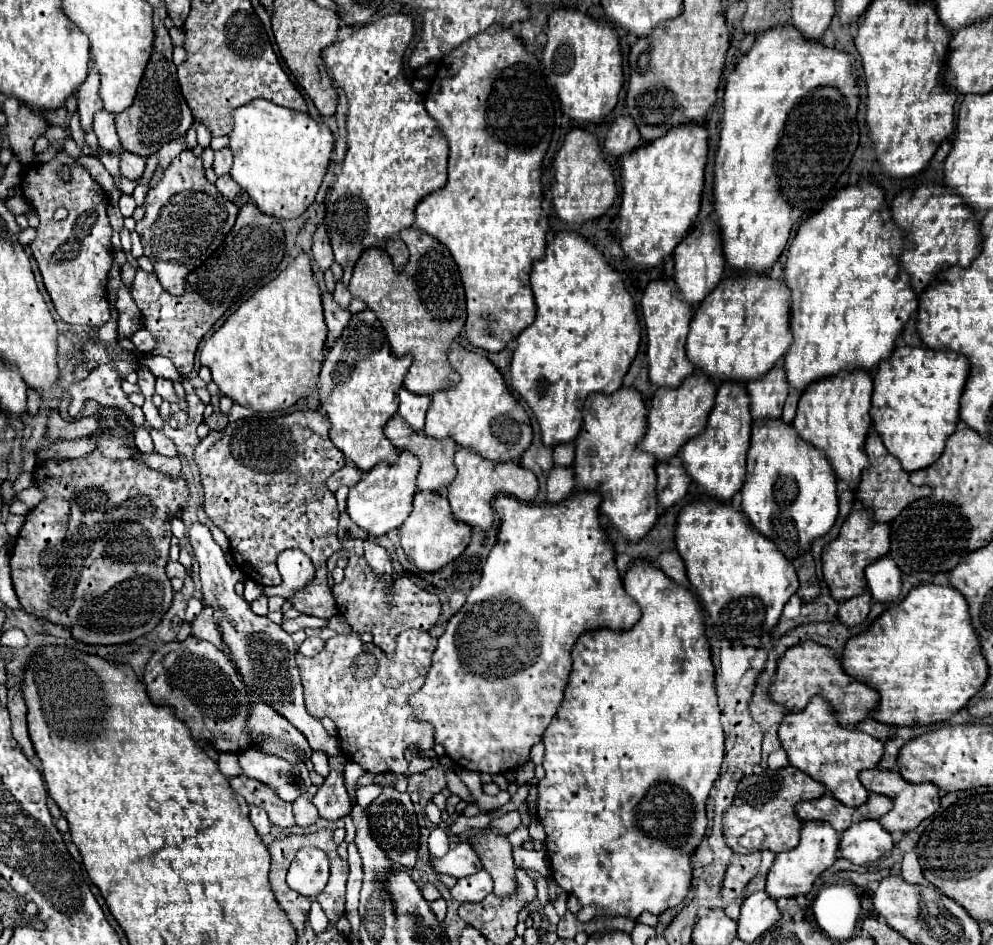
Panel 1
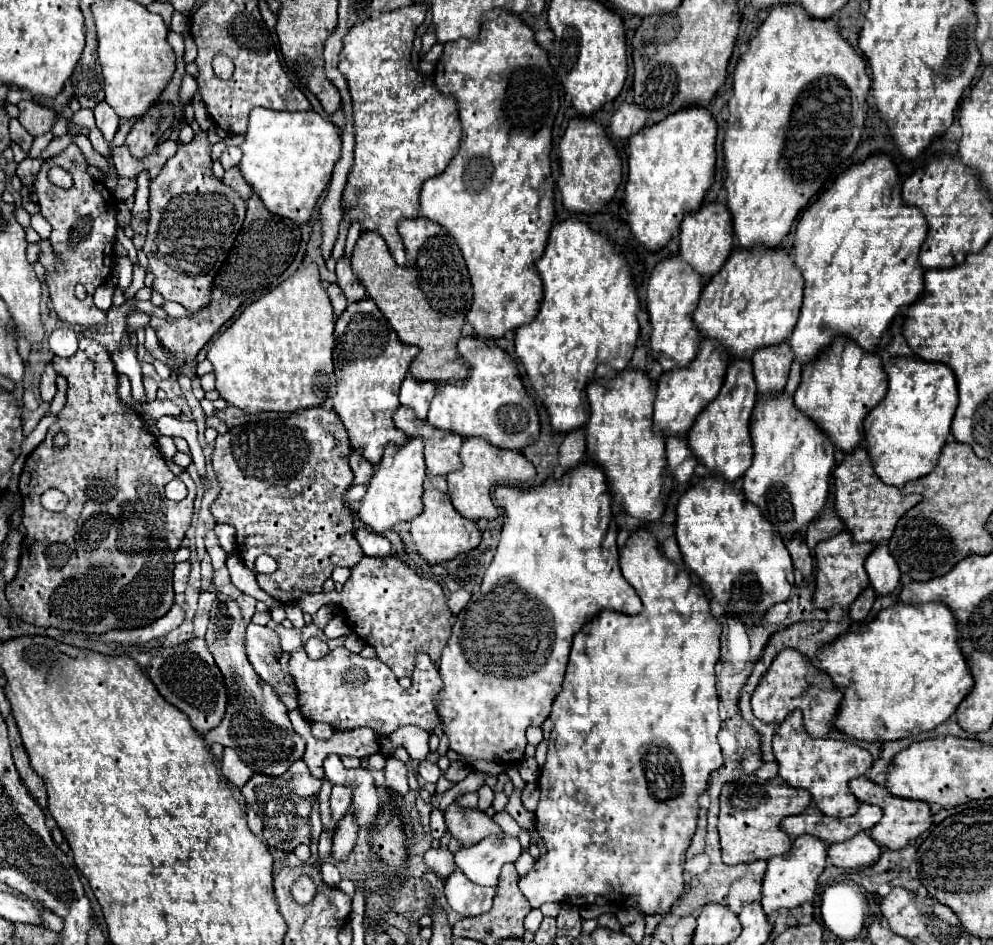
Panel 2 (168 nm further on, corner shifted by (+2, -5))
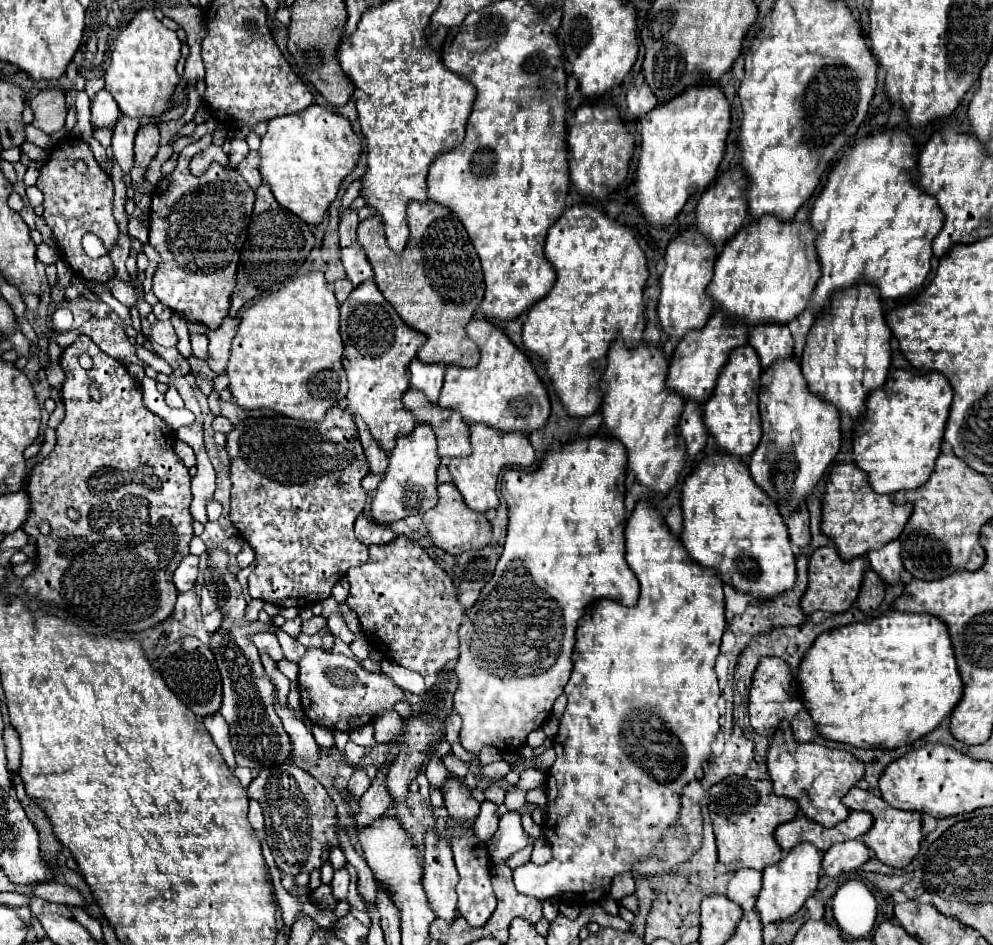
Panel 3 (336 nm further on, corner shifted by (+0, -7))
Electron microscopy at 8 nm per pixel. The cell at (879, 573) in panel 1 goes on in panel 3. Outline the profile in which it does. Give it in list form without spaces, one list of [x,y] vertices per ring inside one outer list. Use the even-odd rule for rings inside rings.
[[[891,541],[885,547],[877,551],[869,551],[867,559],[871,563],[871,569],[887,583],[887,585],[897,585],[903,573],[903,563],[901,563],[901,545],[899,541]]]

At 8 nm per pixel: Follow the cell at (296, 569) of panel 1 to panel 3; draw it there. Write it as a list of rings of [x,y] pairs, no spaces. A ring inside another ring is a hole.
[[[403,535],[389,545],[373,545],[369,547],[367,563],[349,569],[347,579],[351,583],[347,605],[357,613],[363,627],[363,635],[377,649],[389,655],[389,661],[427,677],[459,657],[457,631],[461,627],[463,607],[457,603],[457,591],[453,587],[451,577],[419,545],[411,543]]]

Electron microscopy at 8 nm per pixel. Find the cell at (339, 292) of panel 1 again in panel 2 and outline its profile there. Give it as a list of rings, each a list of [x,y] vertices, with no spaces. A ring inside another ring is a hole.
[[[345,255],[337,261],[337,283],[345,291],[347,301],[361,301],[367,297],[365,287],[361,285],[359,277],[355,275],[355,271],[351,267],[351,261]]]

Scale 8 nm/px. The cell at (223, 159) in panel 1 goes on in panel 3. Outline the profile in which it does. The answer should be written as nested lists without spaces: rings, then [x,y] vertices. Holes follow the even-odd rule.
[[[233,139],[231,141],[231,153],[229,153],[231,167],[235,169],[235,165],[239,165],[239,161],[243,161],[243,157],[247,157],[247,153],[249,153],[249,147],[247,147],[245,139]]]

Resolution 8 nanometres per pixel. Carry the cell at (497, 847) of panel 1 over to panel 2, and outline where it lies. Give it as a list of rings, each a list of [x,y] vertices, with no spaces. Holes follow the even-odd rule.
[[[451,803],[445,809],[445,823],[451,835],[463,843],[463,847],[473,845],[487,835],[503,835],[501,827],[483,811],[461,807],[459,803]]]

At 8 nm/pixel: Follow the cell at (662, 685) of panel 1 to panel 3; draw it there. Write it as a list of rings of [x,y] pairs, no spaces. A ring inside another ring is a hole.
[[[639,501],[635,505],[635,511],[631,515],[631,521],[627,521],[625,527],[625,545],[627,545],[627,565],[635,573],[641,593],[639,593],[639,603],[635,607],[623,607],[617,601],[609,599],[599,599],[595,601],[585,617],[579,621],[577,627],[577,643],[573,651],[573,673],[569,683],[565,685],[565,695],[567,695],[567,707],[565,713],[559,721],[559,731],[557,737],[553,739],[557,759],[553,767],[547,771],[547,819],[543,823],[543,835],[545,841],[551,845],[551,861],[545,865],[535,865],[530,861],[517,867],[513,871],[513,881],[519,893],[531,895],[537,901],[547,901],[547,899],[559,899],[559,901],[569,901],[569,903],[593,903],[597,901],[611,885],[611,877],[621,875],[631,871],[639,861],[647,861],[653,857],[657,851],[657,845],[663,839],[663,833],[675,825],[679,811],[681,811],[681,793],[683,787],[695,779],[701,779],[703,765],[711,759],[711,743],[715,741],[719,733],[719,711],[717,711],[717,699],[721,695],[721,689],[717,685],[717,675],[715,675],[715,659],[719,655],[719,645],[721,645],[721,635],[727,627],[725,623],[725,609],[723,609],[723,583],[719,577],[715,577],[715,571],[703,569],[699,563],[691,561],[689,553],[683,549],[681,541],[675,539],[665,525],[663,517],[645,501]]]

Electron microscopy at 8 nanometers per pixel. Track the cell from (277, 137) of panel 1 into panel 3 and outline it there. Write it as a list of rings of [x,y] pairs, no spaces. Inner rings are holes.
[[[313,103],[305,109],[305,115],[281,115],[267,123],[267,133],[261,137],[259,147],[259,173],[279,205],[305,223],[317,225],[337,197],[341,181],[353,171],[361,149],[363,145],[345,117]]]

